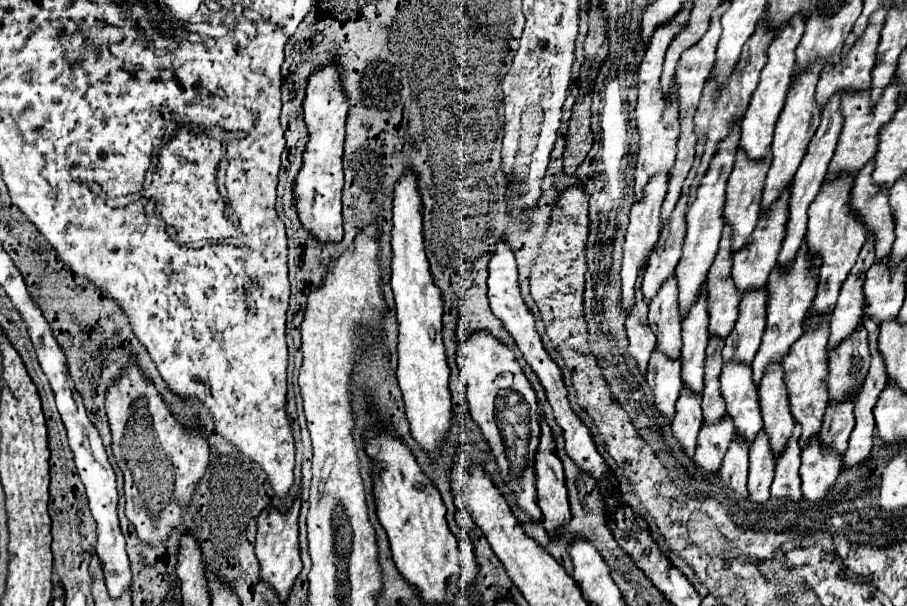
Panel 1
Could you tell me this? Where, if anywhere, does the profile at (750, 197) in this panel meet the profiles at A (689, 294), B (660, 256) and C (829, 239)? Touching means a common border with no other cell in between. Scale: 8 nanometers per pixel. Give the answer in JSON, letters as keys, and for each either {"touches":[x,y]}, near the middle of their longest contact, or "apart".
{"A":{"touches":[725,188]},"B":"apart","C":"apart"}

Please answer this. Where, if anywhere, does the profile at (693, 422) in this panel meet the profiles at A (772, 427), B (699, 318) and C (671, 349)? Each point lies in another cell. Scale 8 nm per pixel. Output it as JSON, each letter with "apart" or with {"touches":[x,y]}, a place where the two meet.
{"A":"apart","B":{"touches":[691,391]},"C":"apart"}

